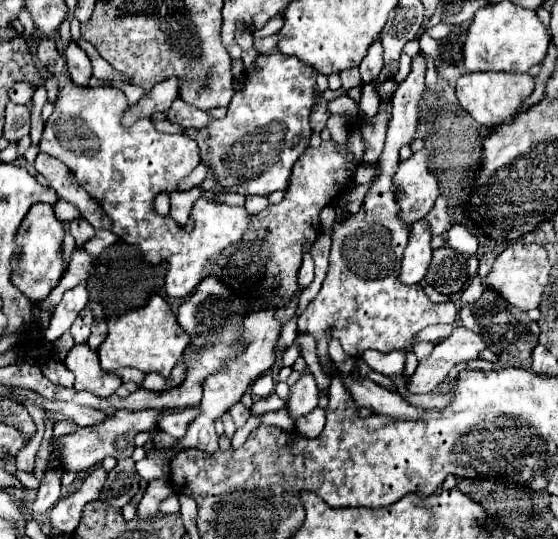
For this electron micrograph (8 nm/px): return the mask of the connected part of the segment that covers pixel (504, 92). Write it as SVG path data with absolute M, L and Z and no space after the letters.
M476 71L464 73L456 83L456 97L464 111L468 111L476 123L482 127L494 127L504 119L510 119L518 107L532 95L534 79L528 73L496 73L496 71Z

